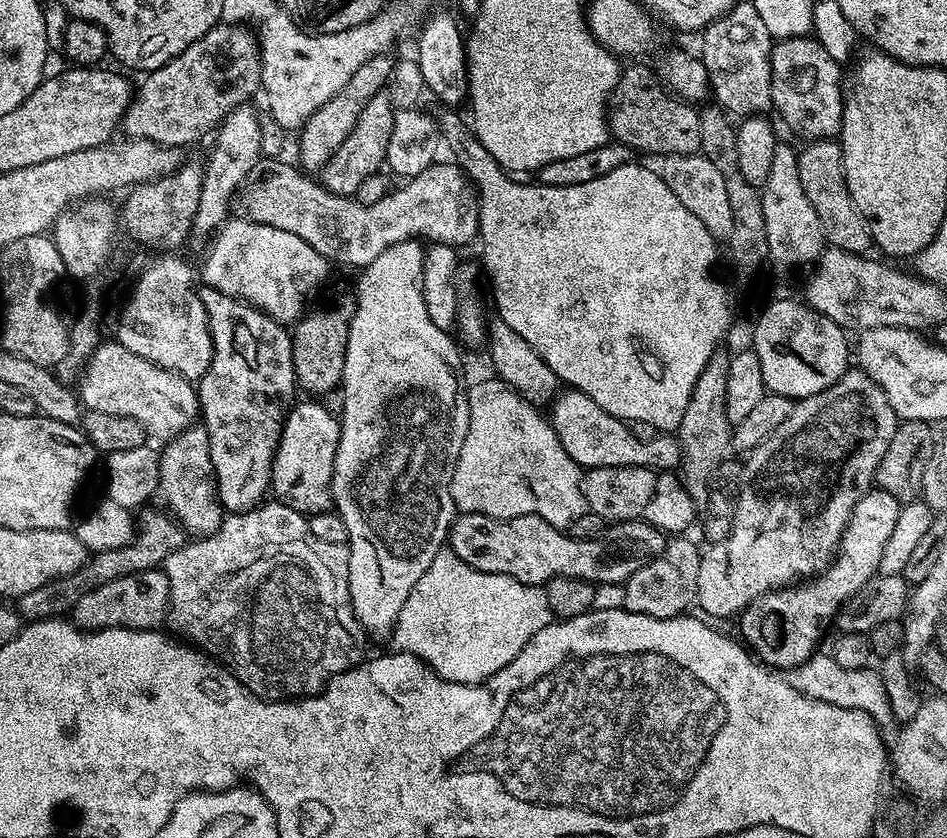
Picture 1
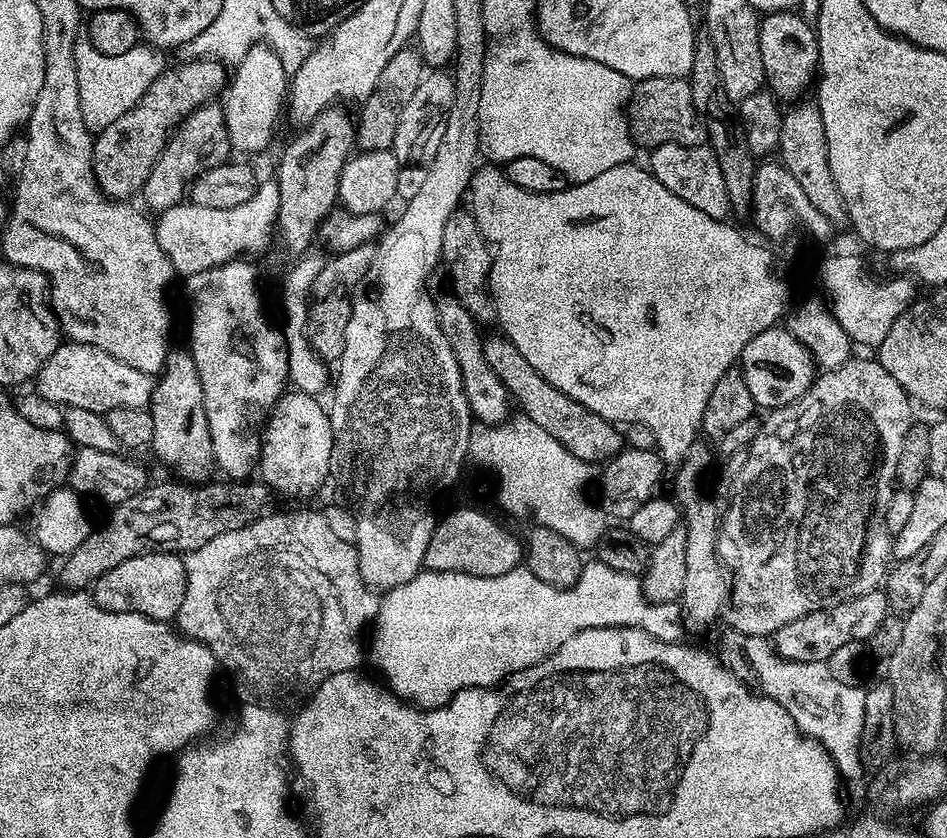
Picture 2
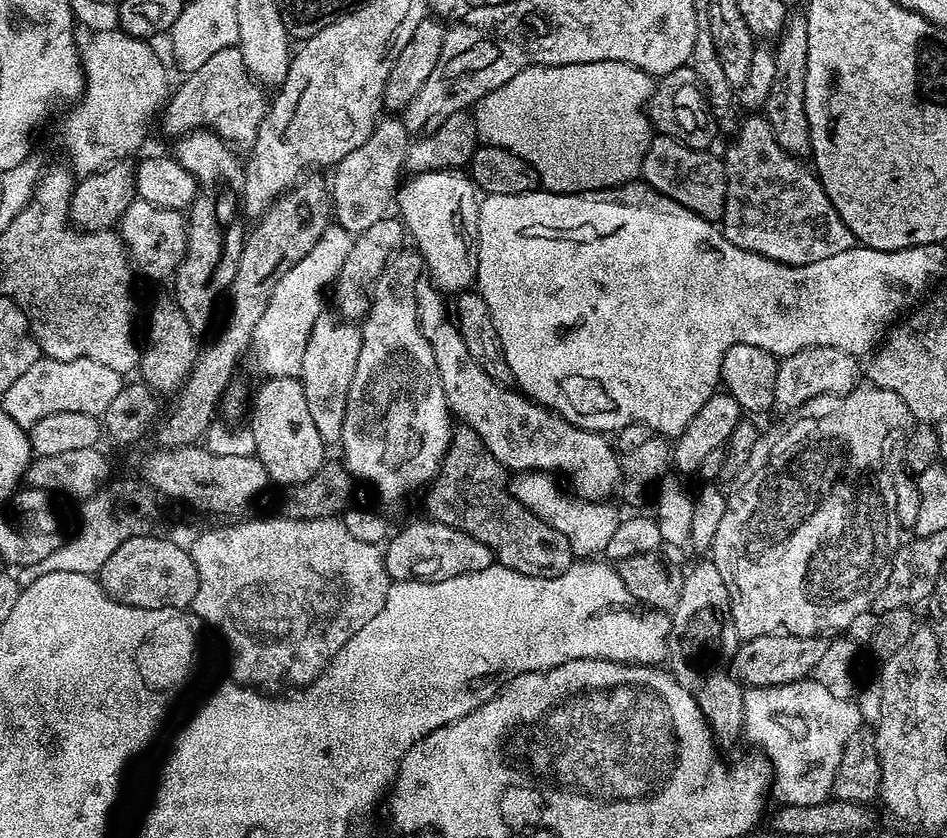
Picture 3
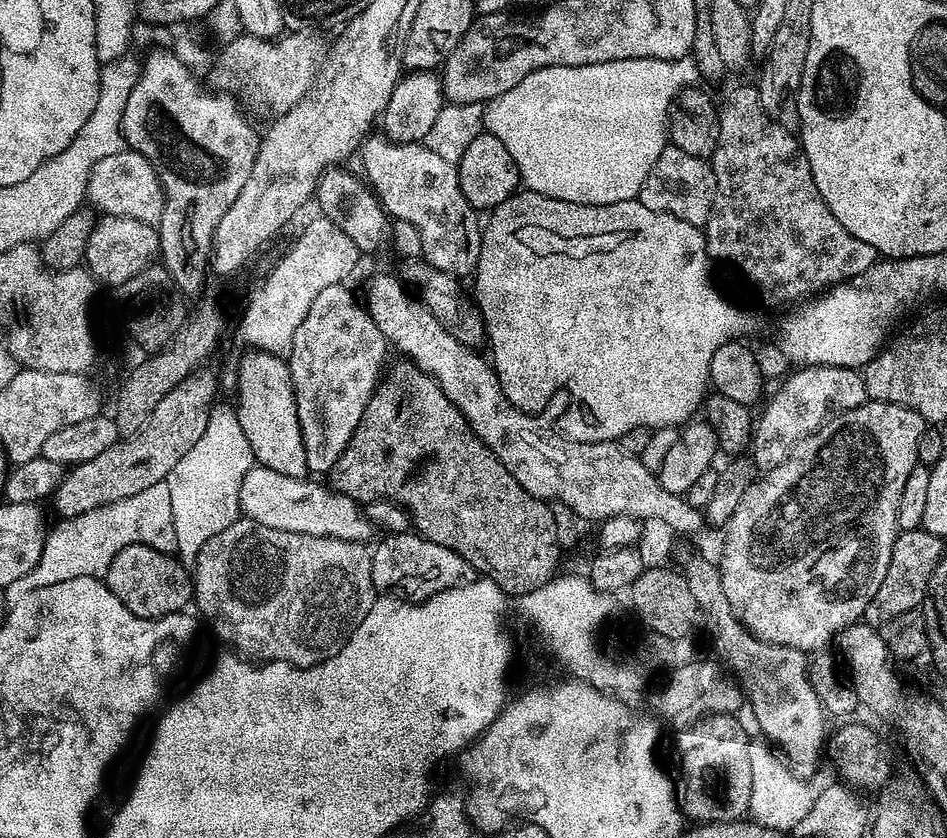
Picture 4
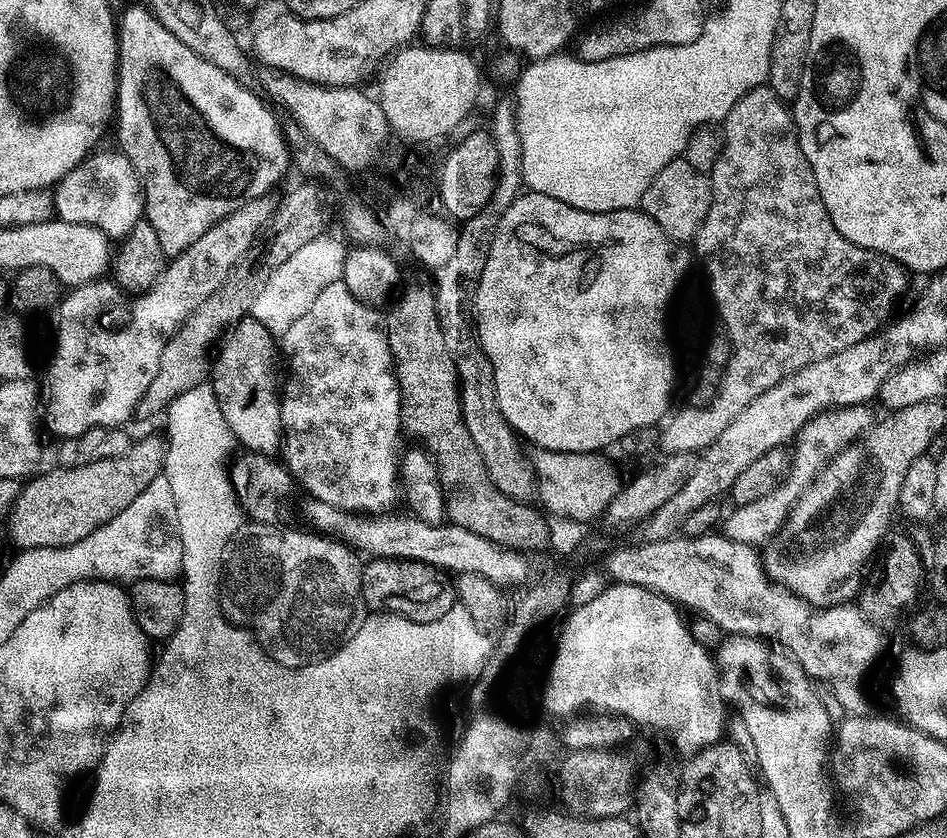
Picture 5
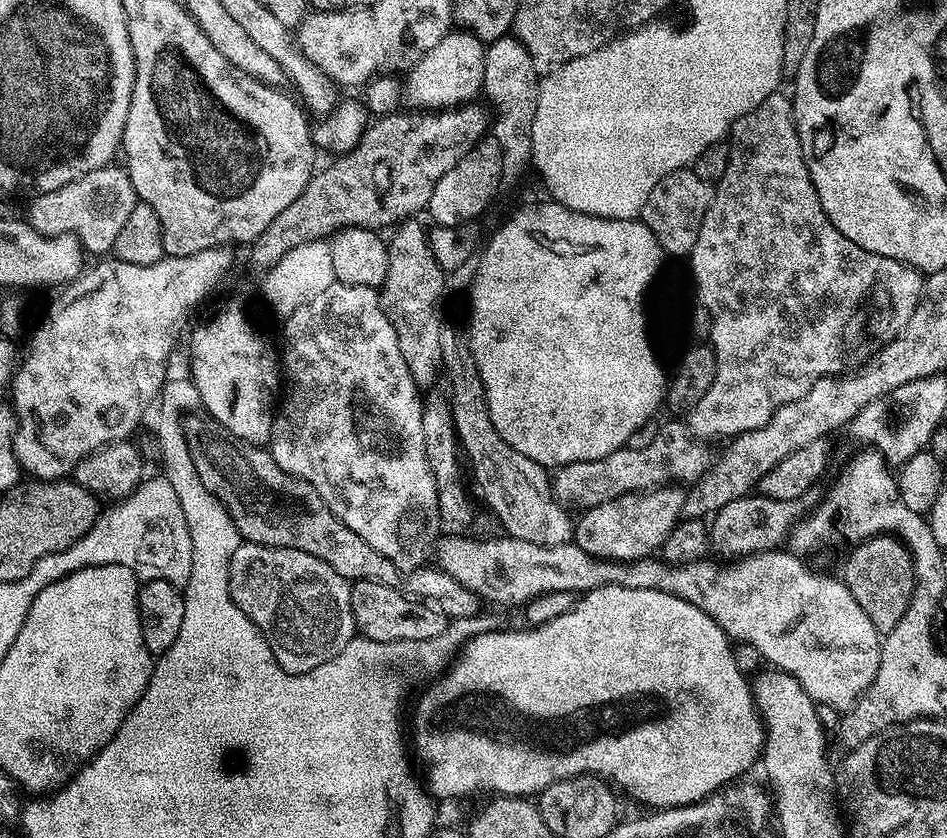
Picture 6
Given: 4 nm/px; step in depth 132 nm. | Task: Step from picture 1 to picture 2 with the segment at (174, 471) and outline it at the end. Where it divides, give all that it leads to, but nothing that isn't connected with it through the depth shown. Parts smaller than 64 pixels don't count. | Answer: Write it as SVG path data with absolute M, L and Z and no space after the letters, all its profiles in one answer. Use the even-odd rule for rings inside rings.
M188 350L169 351L164 371L159 373L152 390L150 411L154 418L154 438L150 445L153 452L168 468L177 472L179 479L184 482L204 482L214 472L212 458L212 439L210 438L210 422L206 422L206 406L202 402L202 382L198 378L198 366Z

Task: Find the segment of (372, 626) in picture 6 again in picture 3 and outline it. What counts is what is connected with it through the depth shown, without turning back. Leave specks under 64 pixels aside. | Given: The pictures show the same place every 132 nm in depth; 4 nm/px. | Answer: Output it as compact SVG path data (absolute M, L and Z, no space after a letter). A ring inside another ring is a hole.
M421 518L417 524L408 524L400 533L393 535L383 549L384 566L393 581L445 580L478 570L486 570L494 562L490 549L482 546L478 538L470 538L454 526L437 524L434 520Z

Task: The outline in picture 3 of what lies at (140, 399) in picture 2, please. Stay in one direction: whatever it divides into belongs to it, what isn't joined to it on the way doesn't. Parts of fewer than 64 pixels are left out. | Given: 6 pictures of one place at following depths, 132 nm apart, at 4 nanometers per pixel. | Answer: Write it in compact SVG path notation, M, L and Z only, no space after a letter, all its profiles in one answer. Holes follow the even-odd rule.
M41 355L34 366L26 370L26 374L21 374L3 392L2 407L25 430L32 428L38 418L46 418L46 414L77 412L100 418L103 417L106 406L114 402L121 386L121 373L110 370L110 366L102 366L102 362L94 362L94 358L59 360Z

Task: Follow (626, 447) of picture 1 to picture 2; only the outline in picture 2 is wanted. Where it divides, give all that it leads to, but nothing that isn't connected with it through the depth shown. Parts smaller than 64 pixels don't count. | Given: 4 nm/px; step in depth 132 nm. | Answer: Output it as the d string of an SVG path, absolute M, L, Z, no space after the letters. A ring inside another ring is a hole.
M490 334L484 336L484 357L486 366L494 370L496 377L502 382L502 386L508 391L509 397L514 401L515 407L522 410L523 415L530 418L537 426L542 426L546 434L551 434L555 440L562 442L574 458L584 460L587 464L596 466L601 462L607 462L621 452L625 447L621 429L612 421L586 410L574 398L562 394L556 386L550 386L522 354L518 354L518 346L514 346L503 334ZM600 460L600 461L599 461Z

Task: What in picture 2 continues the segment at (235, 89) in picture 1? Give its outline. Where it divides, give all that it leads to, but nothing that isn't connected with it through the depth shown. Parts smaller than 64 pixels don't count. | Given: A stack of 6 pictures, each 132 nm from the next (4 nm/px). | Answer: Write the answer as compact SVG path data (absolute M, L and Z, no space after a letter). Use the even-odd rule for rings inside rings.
M185 59L177 68L165 67L164 72L154 82L146 94L126 114L111 122L110 126L95 133L92 141L92 169L94 179L100 191L109 200L127 201L141 191L145 182L150 178L162 150L166 146L169 136L176 131L176 127L185 120L191 112L198 110L204 104L211 104L223 93L230 72L223 63L217 59Z

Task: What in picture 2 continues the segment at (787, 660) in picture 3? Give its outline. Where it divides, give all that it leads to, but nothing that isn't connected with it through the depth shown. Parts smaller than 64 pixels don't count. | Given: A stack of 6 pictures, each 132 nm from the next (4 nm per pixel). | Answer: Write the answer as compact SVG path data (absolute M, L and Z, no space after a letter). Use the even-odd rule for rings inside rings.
M877 590L858 594L858 598L850 598L840 602L838 606L830 606L826 610L814 610L814 614L806 614L802 618L794 618L794 622L786 622L770 639L776 652L790 662L825 663L834 650L838 650L848 640L866 642L878 626L889 616L888 599L883 591Z

